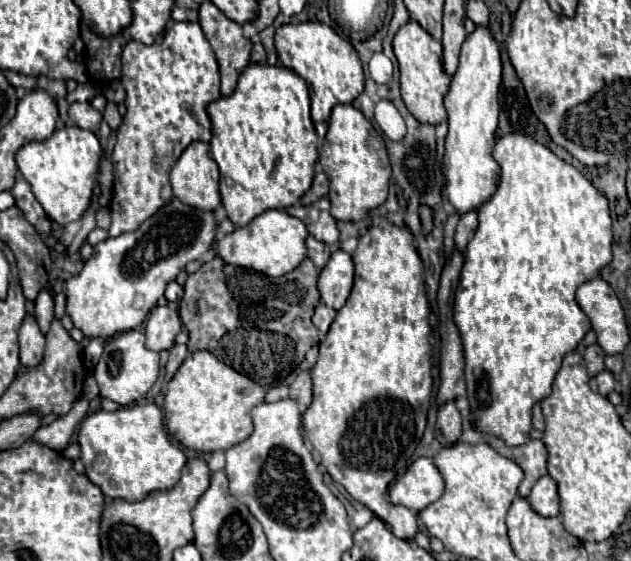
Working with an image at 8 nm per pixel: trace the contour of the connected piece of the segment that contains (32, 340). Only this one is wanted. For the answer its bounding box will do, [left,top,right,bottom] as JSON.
[20,317,44,367]

